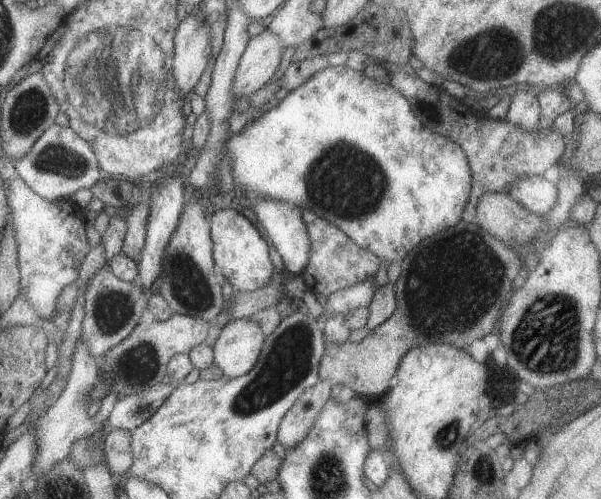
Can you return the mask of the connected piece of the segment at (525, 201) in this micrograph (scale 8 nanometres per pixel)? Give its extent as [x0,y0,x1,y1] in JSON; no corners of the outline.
[511,175,559,214]

